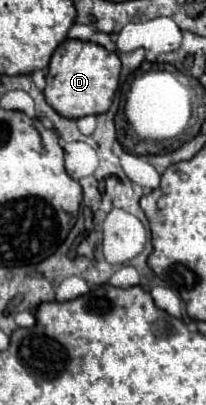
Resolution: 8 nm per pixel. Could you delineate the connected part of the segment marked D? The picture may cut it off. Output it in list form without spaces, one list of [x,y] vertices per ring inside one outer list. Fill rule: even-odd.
[[[67,39],[55,49],[51,57],[47,71],[47,87],[43,93],[47,103],[63,117],[79,119],[85,115],[101,115],[113,103],[115,91],[119,87],[119,73],[121,61],[115,51],[107,51],[93,41]]]

